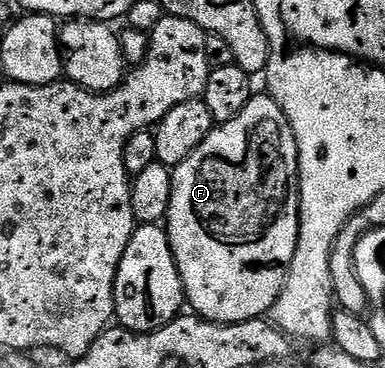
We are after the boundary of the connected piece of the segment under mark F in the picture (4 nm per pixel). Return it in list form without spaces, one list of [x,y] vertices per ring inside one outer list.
[[[257,92],[239,116],[214,125],[207,140],[173,170],[167,229],[193,314],[207,321],[232,323],[264,319],[272,311],[285,289],[301,232],[298,168],[297,141],[289,118],[272,96]]]

